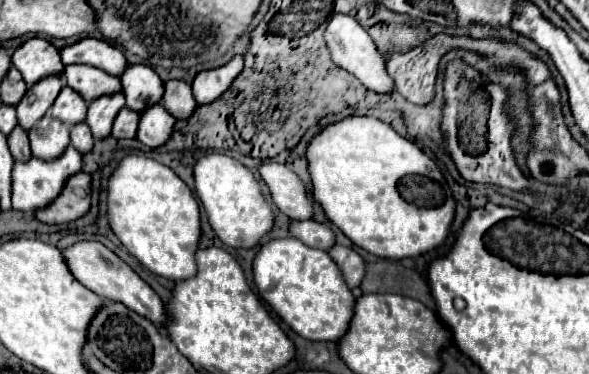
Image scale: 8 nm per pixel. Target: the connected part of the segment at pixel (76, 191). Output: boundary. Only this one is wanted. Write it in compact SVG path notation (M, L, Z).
M89 173L73 175L55 203L43 211L37 211L35 217L47 225L61 225L87 215L91 209L91 181Z

